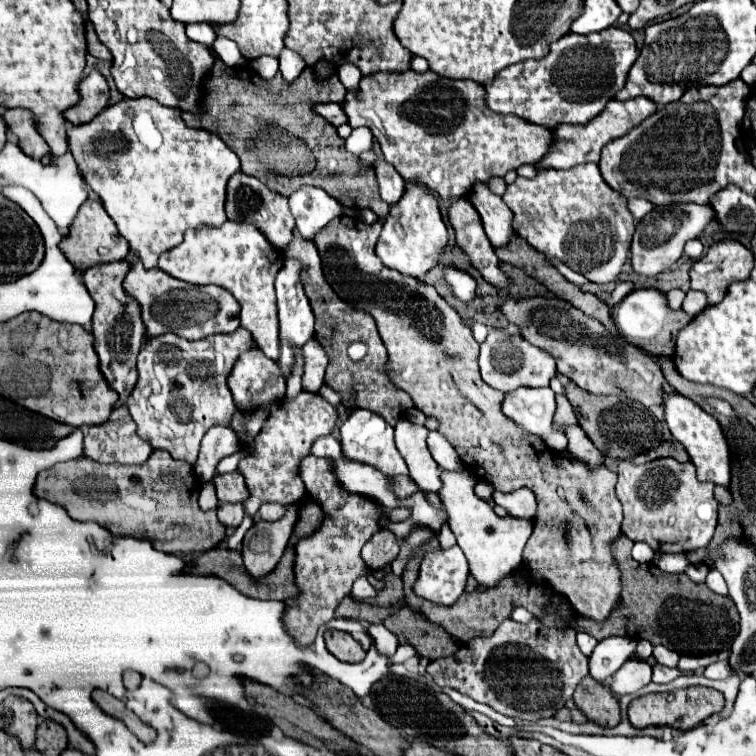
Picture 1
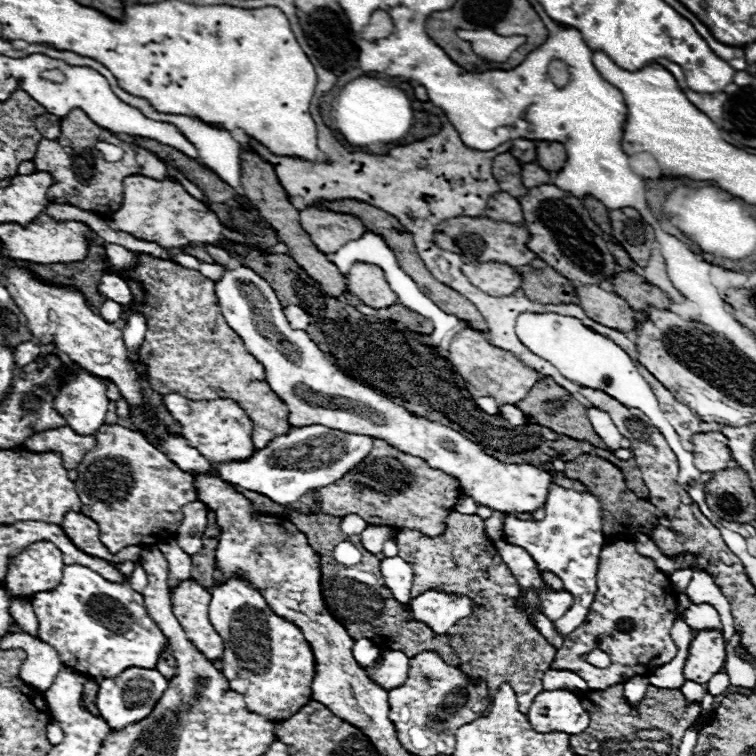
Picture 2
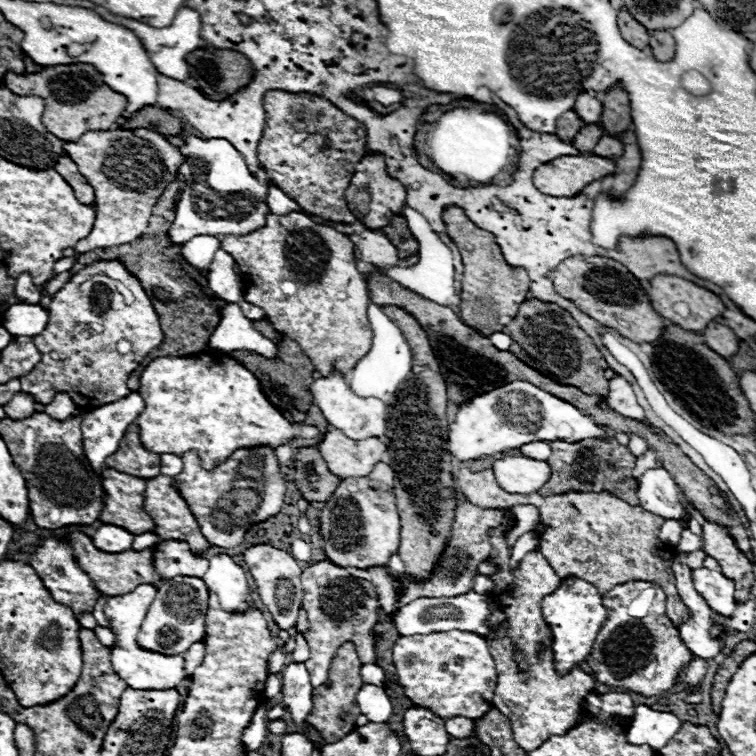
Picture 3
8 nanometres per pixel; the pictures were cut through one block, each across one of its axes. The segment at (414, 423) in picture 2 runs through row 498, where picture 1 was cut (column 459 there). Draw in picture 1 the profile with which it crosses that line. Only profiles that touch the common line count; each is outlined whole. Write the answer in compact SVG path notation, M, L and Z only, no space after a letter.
M442 472L442 490L440 500L450 516L450 530L454 532L458 546L464 550L470 574L482 588L494 588L510 572L516 572L522 566L522 548L532 534L532 520L526 518L500 518L494 514L492 506L480 500L474 494L476 480L468 472Z

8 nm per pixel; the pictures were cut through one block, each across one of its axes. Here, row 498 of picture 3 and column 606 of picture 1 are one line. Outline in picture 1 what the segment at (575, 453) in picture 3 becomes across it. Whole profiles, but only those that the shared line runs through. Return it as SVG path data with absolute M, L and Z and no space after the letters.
M624 534L614 540L614 556L622 572L622 608L614 610L614 614L602 624L594 624L592 620L582 620L582 616L574 614L576 632L584 630L598 640L604 640L608 636L632 636L632 638L636 636L638 640L648 640L652 646L662 644L678 654L690 654L690 656L704 656L726 650L738 634L738 612L734 602L730 598L712 594L704 584L694 584L686 574L666 574L658 570L654 564L638 564L630 556L630 546L632 542Z

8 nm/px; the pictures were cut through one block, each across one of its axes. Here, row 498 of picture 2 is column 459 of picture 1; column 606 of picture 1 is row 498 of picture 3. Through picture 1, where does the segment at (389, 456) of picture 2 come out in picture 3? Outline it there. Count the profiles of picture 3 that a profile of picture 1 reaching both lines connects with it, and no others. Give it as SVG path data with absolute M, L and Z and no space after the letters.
M460 468L456 484L458 490L480 508L510 508L516 504L536 506L540 510L540 520L548 522L548 530L538 546L560 578L582 578L594 584L600 594L630 580L656 582L668 594L668 618L674 624L682 624L690 618L688 606L684 606L676 592L676 576L672 572L674 550L658 538L660 526L664 524L662 516L646 512L640 506L630 506L608 492L568 492L548 498L542 498L540 494L510 494L498 486L492 470L470 472L468 468Z

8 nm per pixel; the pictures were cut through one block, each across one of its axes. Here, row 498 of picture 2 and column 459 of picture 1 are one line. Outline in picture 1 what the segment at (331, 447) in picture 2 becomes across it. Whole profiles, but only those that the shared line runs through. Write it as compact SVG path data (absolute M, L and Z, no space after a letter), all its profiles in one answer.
M444 268L444 278L450 284L456 298L460 298L462 302L474 300L476 280L468 272L462 272L462 270L456 270L456 268Z

